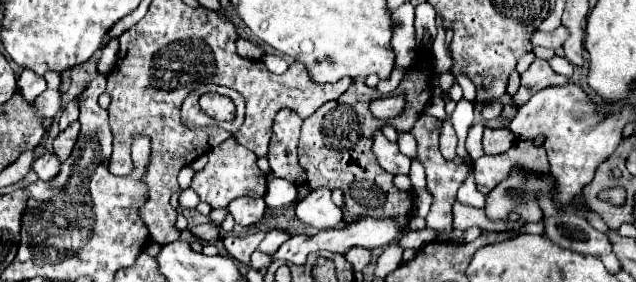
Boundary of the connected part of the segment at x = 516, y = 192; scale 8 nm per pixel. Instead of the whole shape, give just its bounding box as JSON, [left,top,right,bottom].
[486,171,550,223]

